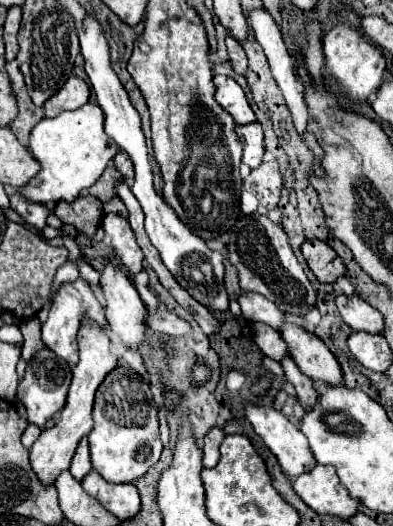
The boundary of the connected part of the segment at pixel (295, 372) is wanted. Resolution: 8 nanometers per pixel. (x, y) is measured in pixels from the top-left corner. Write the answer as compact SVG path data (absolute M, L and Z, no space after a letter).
M284 356L284 358L280 360L280 366L284 368L286 380L296 388L296 396L298 396L300 404L302 404L302 406L312 406L312 404L314 404L314 394L316 394L314 382L312 382L306 374L302 374L302 372L298 370L298 366L294 364L294 360L292 360L290 356Z

